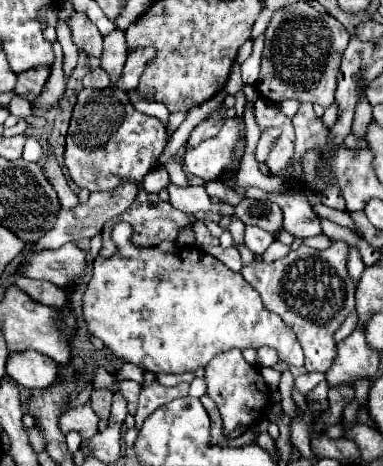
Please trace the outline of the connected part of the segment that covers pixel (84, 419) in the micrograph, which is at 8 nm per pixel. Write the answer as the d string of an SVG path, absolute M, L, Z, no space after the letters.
M86 401L82 407L70 409L60 417L60 429L64 433L76 429L80 431L82 439L90 439L98 431L98 421L100 417L92 409L92 401Z

